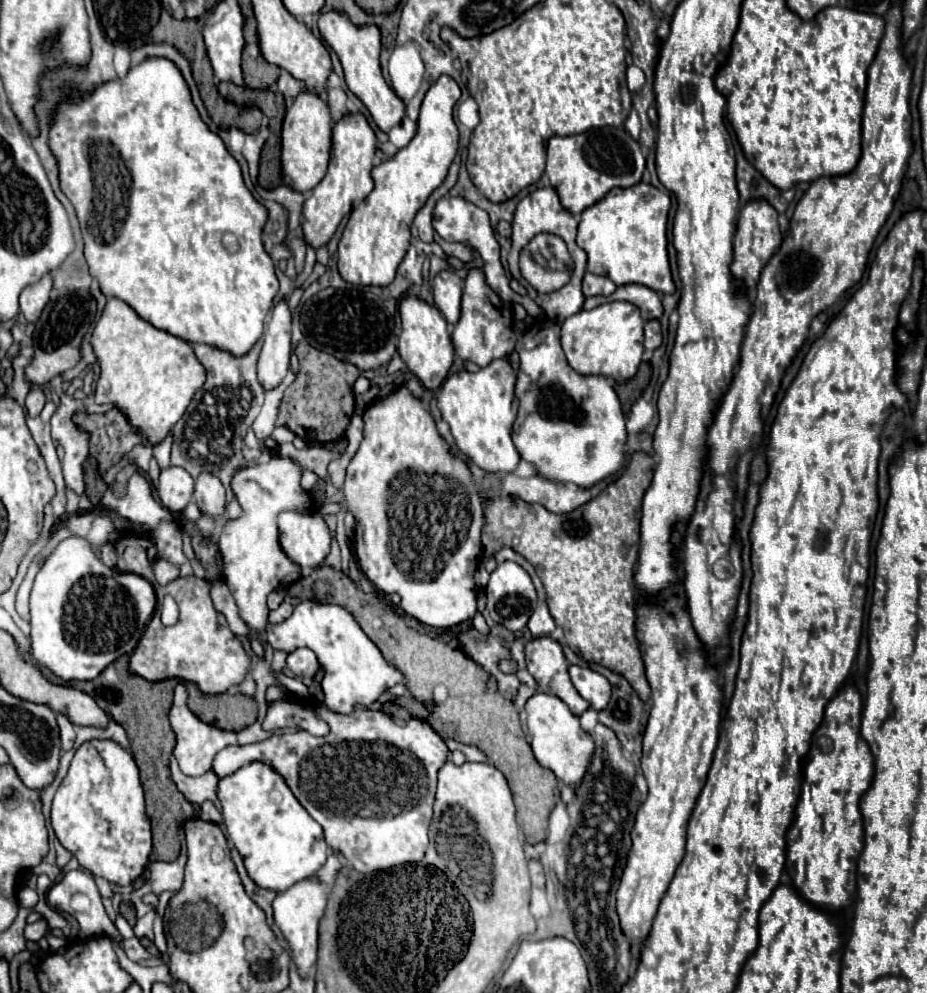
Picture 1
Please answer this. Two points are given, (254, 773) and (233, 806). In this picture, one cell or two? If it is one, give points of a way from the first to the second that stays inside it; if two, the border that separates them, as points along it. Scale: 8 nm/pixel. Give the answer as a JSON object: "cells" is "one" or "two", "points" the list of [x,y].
{"cells":"one","points":[[250,792]]}

